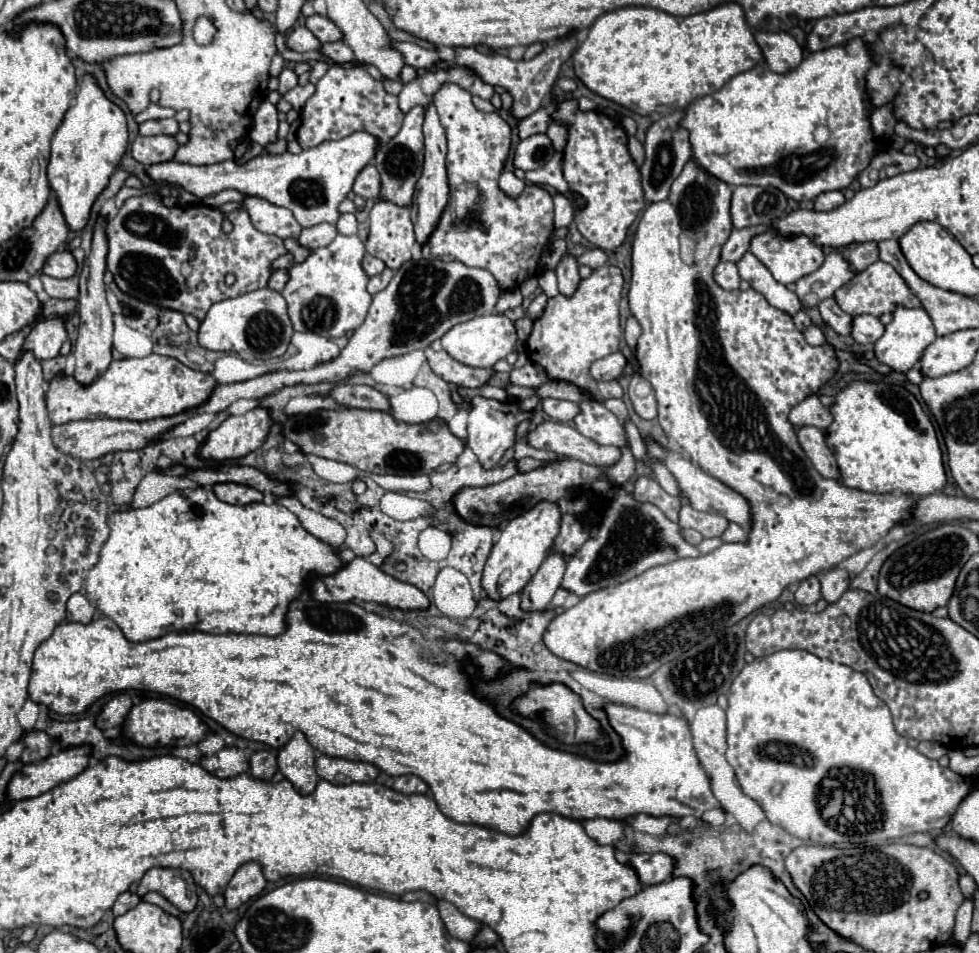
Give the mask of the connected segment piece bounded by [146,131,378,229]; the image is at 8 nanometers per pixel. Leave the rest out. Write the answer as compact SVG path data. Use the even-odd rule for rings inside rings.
M352 133L338 141L324 141L318 147L300 151L298 155L258 155L246 163L222 161L216 165L184 165L176 161L158 163L148 167L148 175L154 181L168 181L184 187L198 199L206 199L224 189L236 189L244 195L262 197L274 205L286 207L294 213L296 221L306 229L318 223L336 225L340 211L338 205L352 191L352 183L362 167L366 167L378 149L378 141L370 133Z

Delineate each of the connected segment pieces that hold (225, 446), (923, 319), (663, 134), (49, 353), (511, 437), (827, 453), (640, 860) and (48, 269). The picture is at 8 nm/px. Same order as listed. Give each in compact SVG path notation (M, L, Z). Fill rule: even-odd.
M254 407L244 415L232 415L208 435L200 455L212 461L244 457L262 447L272 425L274 421L266 407Z
M896 307L892 313L892 321L886 325L884 335L874 345L874 353L878 361L890 365L894 371L906 373L908 369L912 369L912 365L920 359L922 351L934 339L936 339L936 333L932 327L932 319L922 307Z
M674 111L670 115L664 115L658 121L654 121L646 133L646 141L644 141L646 161L640 167L646 201L664 201L670 193L670 185L680 175L686 161L692 157L692 147L690 147L690 137L688 137L690 133L680 125L682 115L684 111Z
M50 315L44 321L38 321L30 335L26 337L22 349L24 351L34 351L38 361L52 359L60 353L62 343L68 339L66 327L64 327L64 317L60 319L58 315Z
M472 397L470 409L468 409L468 437L466 443L468 447L476 453L478 461L484 467L494 467L502 459L502 455L514 447L516 443L516 429L524 419L532 419L534 411L522 411L520 403L516 399L510 401L496 401L496 399L486 399L486 397Z
M800 427L798 429L798 441L822 477L828 477L828 479L840 477L834 453L828 449L822 431L818 431L816 427Z
M636 853L630 857L628 861L630 867L634 867L638 881L646 885L656 885L662 883L666 879L672 877L672 869L674 869L674 859L664 855L664 853Z
M56 251L46 259L42 273L56 277L56 279L72 277L76 273L76 259L72 257L70 251Z

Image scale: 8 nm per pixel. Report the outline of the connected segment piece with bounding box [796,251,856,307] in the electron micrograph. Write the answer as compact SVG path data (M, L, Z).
M832 251L826 255L820 269L802 277L796 283L796 295L804 307L816 307L822 299L832 297L834 291L846 285L856 273L852 271L848 259L842 251Z

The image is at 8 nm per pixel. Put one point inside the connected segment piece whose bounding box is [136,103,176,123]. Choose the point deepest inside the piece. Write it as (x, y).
(154, 111)

